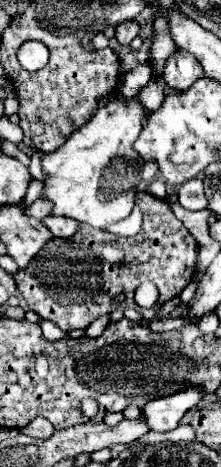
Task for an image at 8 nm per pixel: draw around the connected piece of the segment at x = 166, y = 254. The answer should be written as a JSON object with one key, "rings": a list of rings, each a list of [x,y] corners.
{"rings":[[[138,193],[136,203],[138,203],[138,205],[142,207],[142,211],[144,211],[144,231],[146,231],[146,229],[152,229],[152,241],[146,241],[146,239],[142,239],[142,235],[140,235],[140,243],[138,243],[136,239],[132,239],[132,243],[124,243],[124,241],[120,241],[120,237],[118,237],[118,241],[116,241],[116,237],[114,237],[112,233],[108,233],[108,231],[102,231],[102,233],[78,233],[78,235],[74,235],[72,239],[54,239],[54,241],[50,241],[50,243],[40,251],[40,255],[38,255],[36,259],[32,259],[32,263],[28,265],[28,269],[22,269],[22,271],[18,271],[18,273],[16,273],[16,285],[18,285],[18,291],[20,291],[20,293],[22,293],[22,297],[26,299],[28,307],[30,307],[32,311],[36,311],[42,319],[54,321],[62,331],[86,329],[94,319],[98,319],[98,317],[102,317],[102,315],[108,315],[108,313],[112,313],[112,311],[116,309],[116,303],[114,303],[116,293],[124,293],[124,295],[126,295],[126,301],[124,301],[124,303],[120,303],[120,307],[122,307],[122,309],[126,309],[126,305],[128,305],[128,307],[138,307],[138,305],[134,303],[134,291],[136,291],[136,287],[138,287],[142,281],[154,281],[154,283],[158,285],[158,291],[160,291],[158,303],[156,303],[156,307],[152,307],[152,309],[148,309],[148,311],[146,311],[146,309],[142,309],[142,315],[144,315],[148,321],[158,321],[158,309],[160,309],[166,301],[176,299],[176,297],[182,293],[182,289],[192,281],[192,277],[194,277],[194,273],[196,273],[196,255],[198,255],[198,245],[196,245],[196,239],[190,235],[190,231],[182,225],[182,221],[178,221],[178,219],[174,217],[174,213],[172,213],[172,209],[168,207],[168,203],[164,203],[162,199],[156,199],[156,197],[148,195],[148,193]]]}

